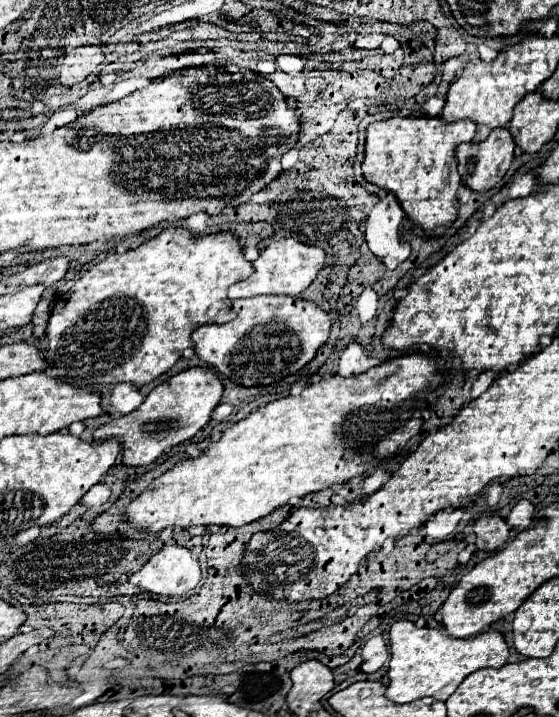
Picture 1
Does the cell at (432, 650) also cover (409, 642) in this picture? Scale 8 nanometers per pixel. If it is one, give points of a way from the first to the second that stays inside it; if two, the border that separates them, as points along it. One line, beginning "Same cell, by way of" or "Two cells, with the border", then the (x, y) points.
Same cell, by way of (421, 642)

